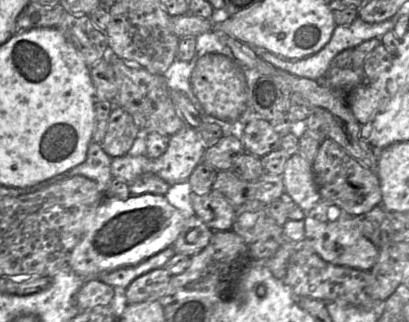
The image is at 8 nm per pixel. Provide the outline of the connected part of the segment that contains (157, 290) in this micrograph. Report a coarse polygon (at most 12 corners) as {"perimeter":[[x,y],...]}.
{"perimeter":[[163,267],[135,279],[128,304],[160,301],[172,275]]}

